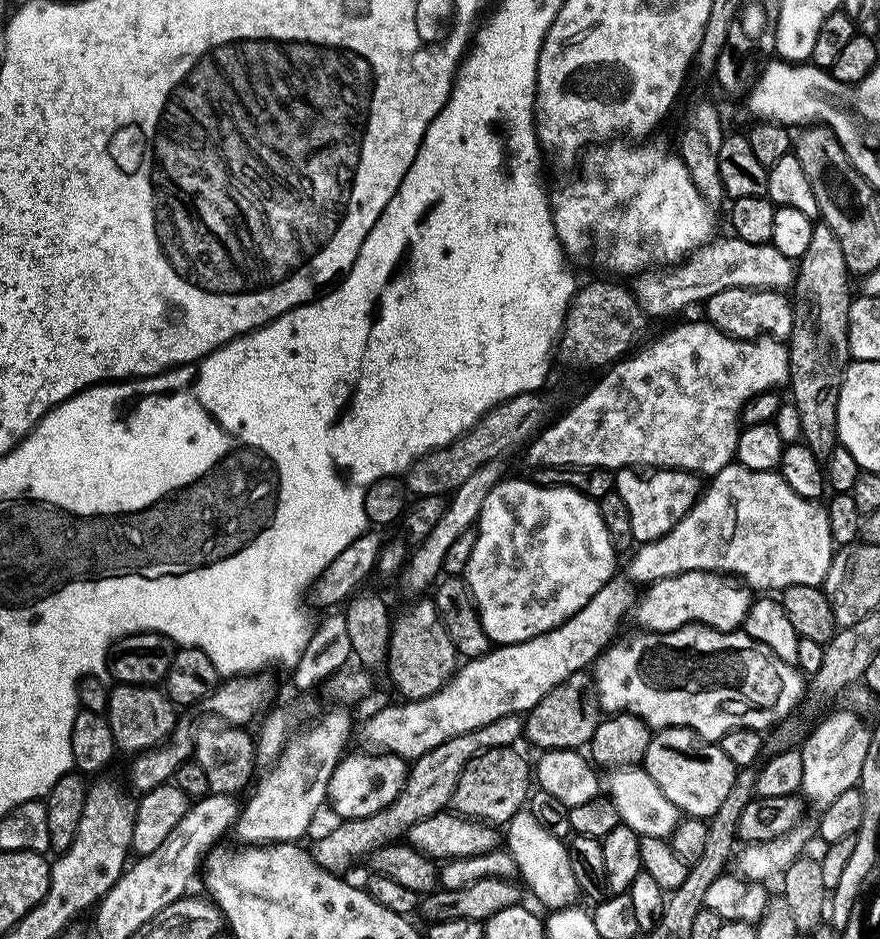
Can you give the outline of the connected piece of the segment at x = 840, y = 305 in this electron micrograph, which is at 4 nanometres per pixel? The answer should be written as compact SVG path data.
M823 222L813 223L813 236L810 238L810 250L800 257L798 271L794 281L792 302L792 332L787 338L788 346L788 384L792 388L791 403L798 406L798 418L802 421L800 431L803 443L815 454L816 459L823 462L838 447L836 438L836 414L838 412L838 390L842 382L844 366L849 359L848 354L848 307L854 296L848 293L850 273L846 266L846 254L842 254L842 242L838 242L838 234L830 230Z

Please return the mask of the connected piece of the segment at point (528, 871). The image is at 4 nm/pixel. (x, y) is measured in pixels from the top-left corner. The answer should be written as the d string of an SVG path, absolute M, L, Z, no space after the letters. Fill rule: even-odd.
M527 810L514 814L514 818L508 820L506 831L508 833L505 836L503 833L502 836L503 843L506 851L514 858L519 879L530 896L533 896L544 910L573 907L579 901L576 899L581 899L582 893L578 882L574 882L574 870L570 866L567 843L550 834L550 830L545 830L535 820L534 814Z

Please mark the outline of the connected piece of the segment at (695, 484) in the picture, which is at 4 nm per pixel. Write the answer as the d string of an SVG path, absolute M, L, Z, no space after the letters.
M622 468L615 473L616 486L614 491L626 502L626 510L630 510L630 530L633 541L649 544L665 536L681 520L702 495L701 477L673 468L657 468L649 471L648 477L639 471Z

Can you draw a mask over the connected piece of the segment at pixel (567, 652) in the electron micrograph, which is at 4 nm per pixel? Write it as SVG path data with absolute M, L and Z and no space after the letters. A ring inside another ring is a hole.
M613 578L604 583L602 590L578 610L566 622L562 622L554 630L546 634L531 636L529 640L517 640L510 644L493 647L485 656L473 660L465 659L452 677L434 694L421 700L409 700L400 704L392 704L389 708L380 708L364 725L359 725L358 736L365 744L365 749L376 754L401 756L405 762L416 760L422 754L434 750L434 746L442 746L442 742L450 742L450 738L458 738L458 734L466 734L475 728L486 726L503 716L527 714L558 682L570 678L570 674L583 672L599 657L600 653L613 641L612 635L616 627L624 620L624 615L633 611L638 599L637 589L627 578Z

